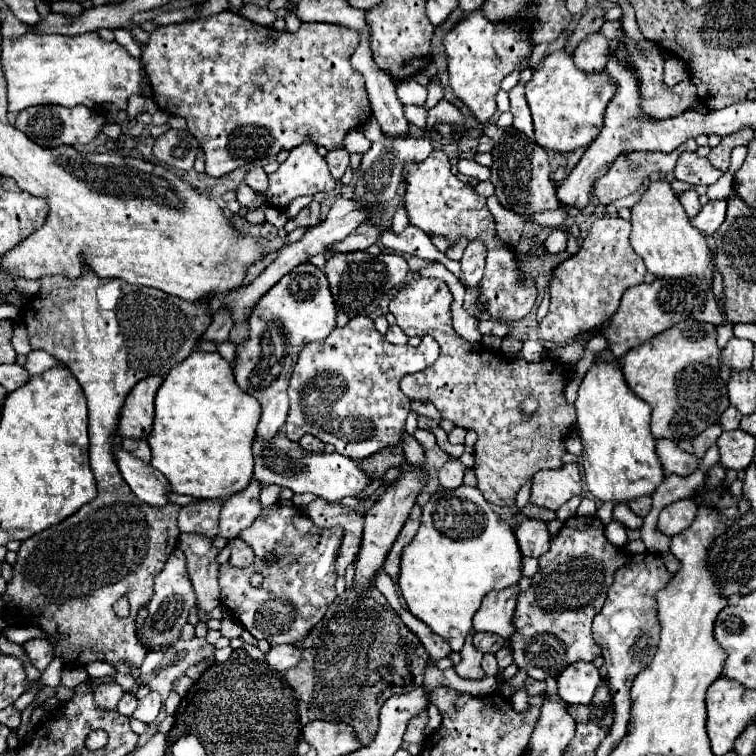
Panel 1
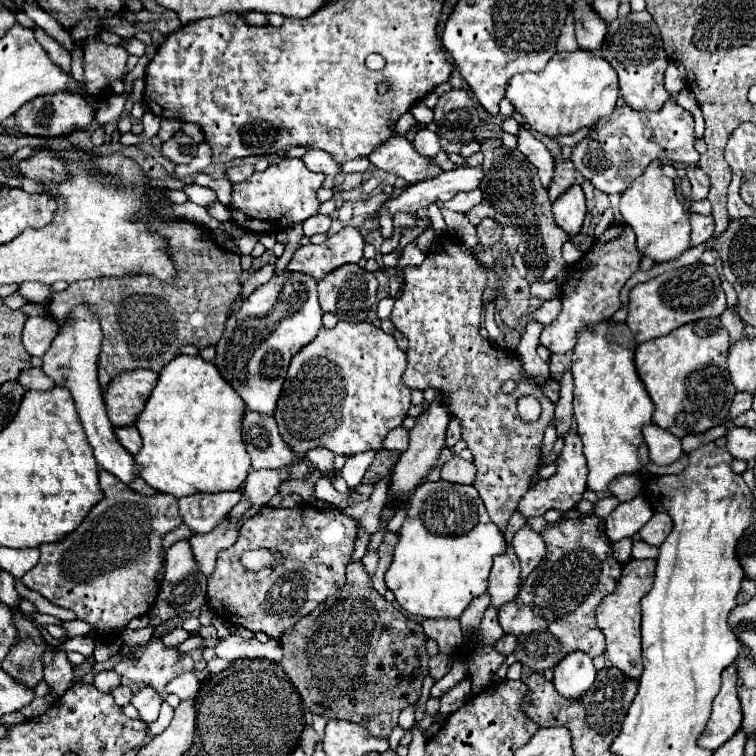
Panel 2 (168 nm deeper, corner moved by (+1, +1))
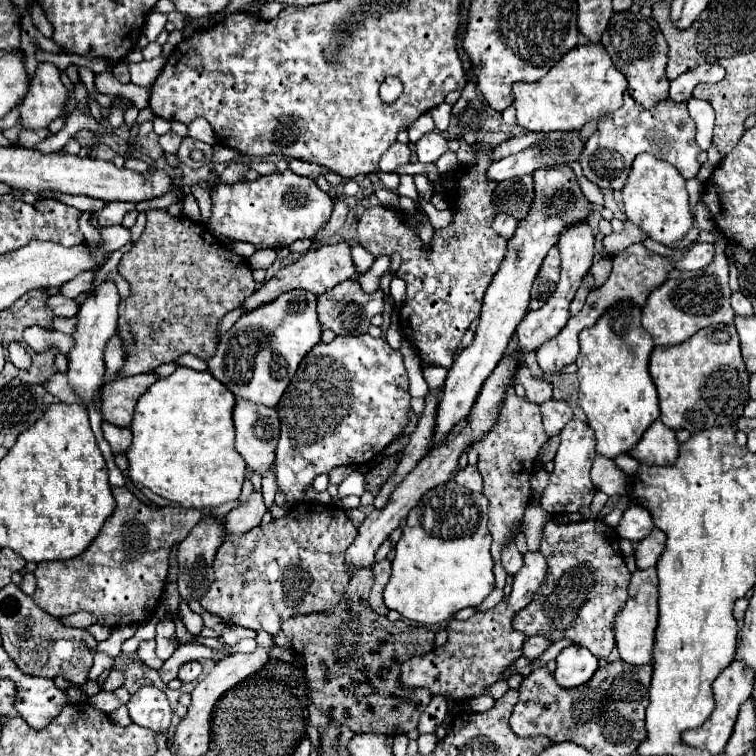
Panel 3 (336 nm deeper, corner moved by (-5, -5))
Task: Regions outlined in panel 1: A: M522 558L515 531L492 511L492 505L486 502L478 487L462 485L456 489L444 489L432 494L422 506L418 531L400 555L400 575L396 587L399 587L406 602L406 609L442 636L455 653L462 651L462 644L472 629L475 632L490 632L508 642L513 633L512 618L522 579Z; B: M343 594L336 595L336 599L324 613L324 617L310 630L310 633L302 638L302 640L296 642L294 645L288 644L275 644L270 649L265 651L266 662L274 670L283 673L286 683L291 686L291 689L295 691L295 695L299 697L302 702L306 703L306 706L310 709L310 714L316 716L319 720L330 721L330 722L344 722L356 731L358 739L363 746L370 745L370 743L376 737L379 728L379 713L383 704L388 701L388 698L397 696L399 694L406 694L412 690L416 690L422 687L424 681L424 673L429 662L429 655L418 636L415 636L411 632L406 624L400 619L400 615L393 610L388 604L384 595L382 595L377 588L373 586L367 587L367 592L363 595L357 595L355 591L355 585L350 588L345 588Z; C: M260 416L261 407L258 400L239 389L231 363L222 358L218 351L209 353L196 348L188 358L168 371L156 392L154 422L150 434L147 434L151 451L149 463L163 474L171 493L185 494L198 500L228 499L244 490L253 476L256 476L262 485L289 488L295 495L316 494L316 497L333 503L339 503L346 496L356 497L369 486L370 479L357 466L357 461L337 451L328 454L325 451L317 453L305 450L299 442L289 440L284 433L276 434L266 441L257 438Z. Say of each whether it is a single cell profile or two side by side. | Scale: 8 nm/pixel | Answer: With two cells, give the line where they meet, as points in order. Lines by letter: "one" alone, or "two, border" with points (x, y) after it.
A: two, border (518, 582), (511, 583), (501, 589), (490, 589), (482, 597), (472, 619), (473, 628)
B: two, border (294, 645), (299, 655), (297, 663), (283, 673)
C: two, border (255, 436), (251, 441), (253, 475)

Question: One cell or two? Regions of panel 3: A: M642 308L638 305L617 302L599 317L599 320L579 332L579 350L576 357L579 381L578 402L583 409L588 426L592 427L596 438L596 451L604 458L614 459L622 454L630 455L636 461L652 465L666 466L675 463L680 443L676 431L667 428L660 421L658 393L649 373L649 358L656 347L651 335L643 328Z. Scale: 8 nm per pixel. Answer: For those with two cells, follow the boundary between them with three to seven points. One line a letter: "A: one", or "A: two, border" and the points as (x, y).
A: two, border (659, 419), (657, 418), (642, 433), (641, 438), (636, 444), (625, 453)

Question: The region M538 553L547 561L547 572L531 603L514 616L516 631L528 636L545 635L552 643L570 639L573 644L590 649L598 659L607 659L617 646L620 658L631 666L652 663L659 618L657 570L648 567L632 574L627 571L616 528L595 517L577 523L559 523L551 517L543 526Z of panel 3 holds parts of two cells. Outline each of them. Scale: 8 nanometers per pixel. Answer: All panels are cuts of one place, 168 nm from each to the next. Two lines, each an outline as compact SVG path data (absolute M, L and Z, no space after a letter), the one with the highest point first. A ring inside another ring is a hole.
M551 517L543 526L538 553L547 561L545 579L531 603L514 616L514 629L528 636L545 635L552 643L565 638L570 639L573 644L590 649L598 659L607 659L611 650L616 647L615 620L627 604L631 578L630 572L625 567L616 528L595 517L582 519L577 523L559 523Z
M656 567L639 569L631 574L627 604L615 620L614 632L620 658L631 666L652 663L659 618L659 589Z

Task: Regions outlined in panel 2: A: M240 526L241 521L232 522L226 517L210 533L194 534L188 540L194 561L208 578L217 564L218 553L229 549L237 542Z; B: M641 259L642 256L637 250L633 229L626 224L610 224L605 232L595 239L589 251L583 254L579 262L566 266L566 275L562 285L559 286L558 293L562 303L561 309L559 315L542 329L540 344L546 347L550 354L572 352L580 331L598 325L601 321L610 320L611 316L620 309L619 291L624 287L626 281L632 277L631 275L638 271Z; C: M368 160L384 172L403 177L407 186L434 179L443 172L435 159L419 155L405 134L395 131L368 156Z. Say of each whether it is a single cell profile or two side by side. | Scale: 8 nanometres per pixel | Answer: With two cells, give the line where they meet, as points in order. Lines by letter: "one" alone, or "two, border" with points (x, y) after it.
A: one
B: one
C: one

